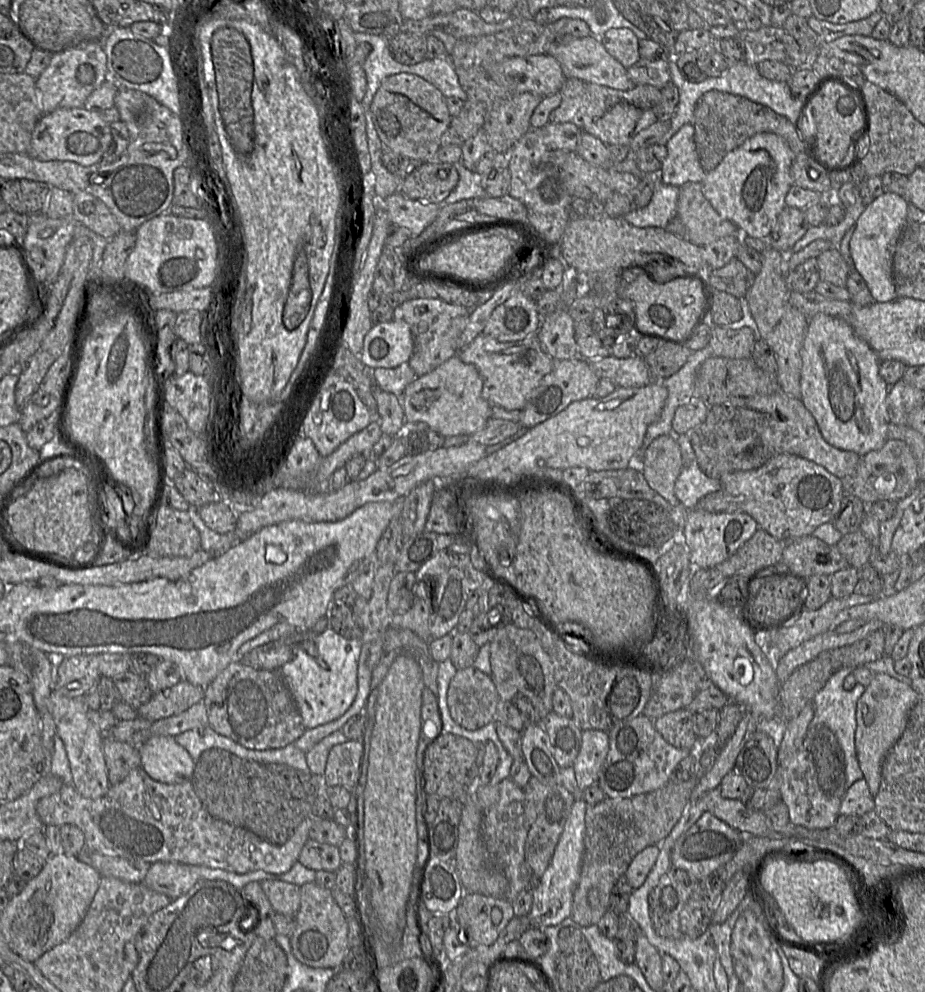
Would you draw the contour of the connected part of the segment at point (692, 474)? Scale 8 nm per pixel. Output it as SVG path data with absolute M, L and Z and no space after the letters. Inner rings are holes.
M697 462L683 466L674 485L676 498L687 509L695 509L702 497L719 490L722 490L719 479L706 476Z

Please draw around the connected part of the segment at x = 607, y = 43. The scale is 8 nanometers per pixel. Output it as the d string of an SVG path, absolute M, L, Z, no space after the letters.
M611 28L607 30L601 42L607 52L626 69L639 59L639 40L628 28Z

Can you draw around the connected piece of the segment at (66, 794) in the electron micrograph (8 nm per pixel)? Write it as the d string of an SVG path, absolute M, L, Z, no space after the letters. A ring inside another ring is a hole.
M142 767L133 769L120 783L110 786L108 792L97 799L83 797L73 785L64 785L61 790L42 798L36 811L45 826L77 826L84 834L85 848L90 852L120 857L134 861L177 862L187 865L202 865L238 874L262 870L272 874L288 872L298 861L301 850L309 839L312 816L306 817L293 835L283 845L273 845L248 829L229 824L212 817L194 791L191 781L181 784L165 784L152 779Z

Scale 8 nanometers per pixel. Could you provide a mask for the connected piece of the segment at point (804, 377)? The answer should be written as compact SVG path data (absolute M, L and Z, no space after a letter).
M819 313L808 321L801 348L801 401L815 418L824 440L860 457L883 447L890 437L889 385L879 374L880 360L842 317Z

